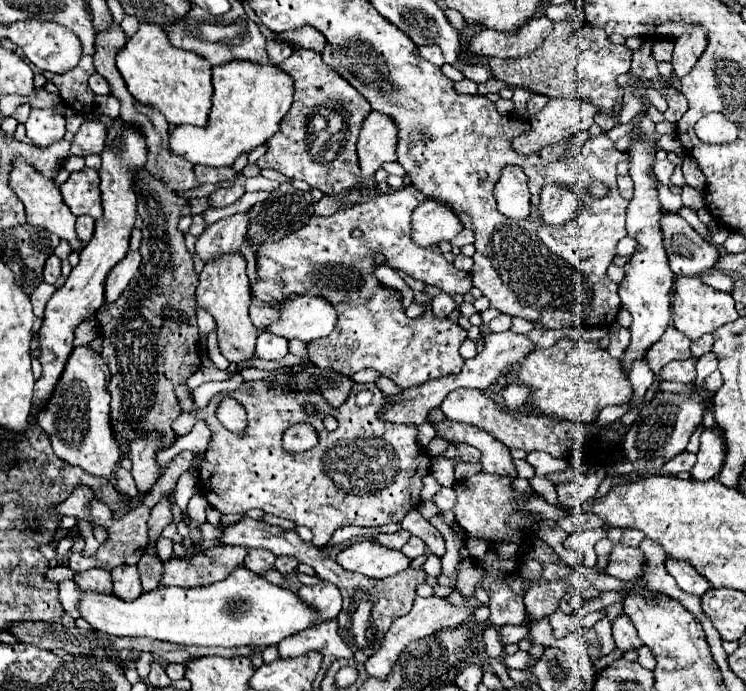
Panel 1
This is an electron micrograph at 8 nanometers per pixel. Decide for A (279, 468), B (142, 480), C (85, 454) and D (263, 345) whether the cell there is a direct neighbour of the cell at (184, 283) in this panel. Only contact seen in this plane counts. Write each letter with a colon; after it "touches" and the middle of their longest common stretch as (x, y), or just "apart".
A: touches (177, 397)
B: touches (151, 432)
C: touches (110, 402)
D: apart

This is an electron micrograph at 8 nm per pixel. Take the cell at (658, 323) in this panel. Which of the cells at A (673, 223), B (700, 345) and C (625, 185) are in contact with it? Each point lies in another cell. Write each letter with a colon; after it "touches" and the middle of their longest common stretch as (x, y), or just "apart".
A: touches (663, 243)
B: apart
C: touches (633, 187)

